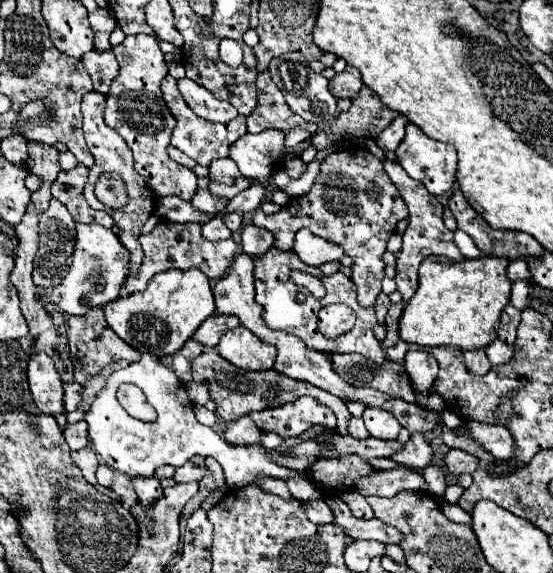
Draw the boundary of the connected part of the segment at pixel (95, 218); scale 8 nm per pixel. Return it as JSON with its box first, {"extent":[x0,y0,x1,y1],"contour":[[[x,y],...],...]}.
{"extent":[52,165,114,227],"contour":[[[78,165],[72,171],[60,171],[58,179],[52,183],[52,197],[58,199],[62,205],[66,205],[76,223],[98,223],[104,227],[114,227],[114,221],[108,213],[94,211],[92,207],[88,207],[82,195],[86,179],[88,169],[84,165]]]}

